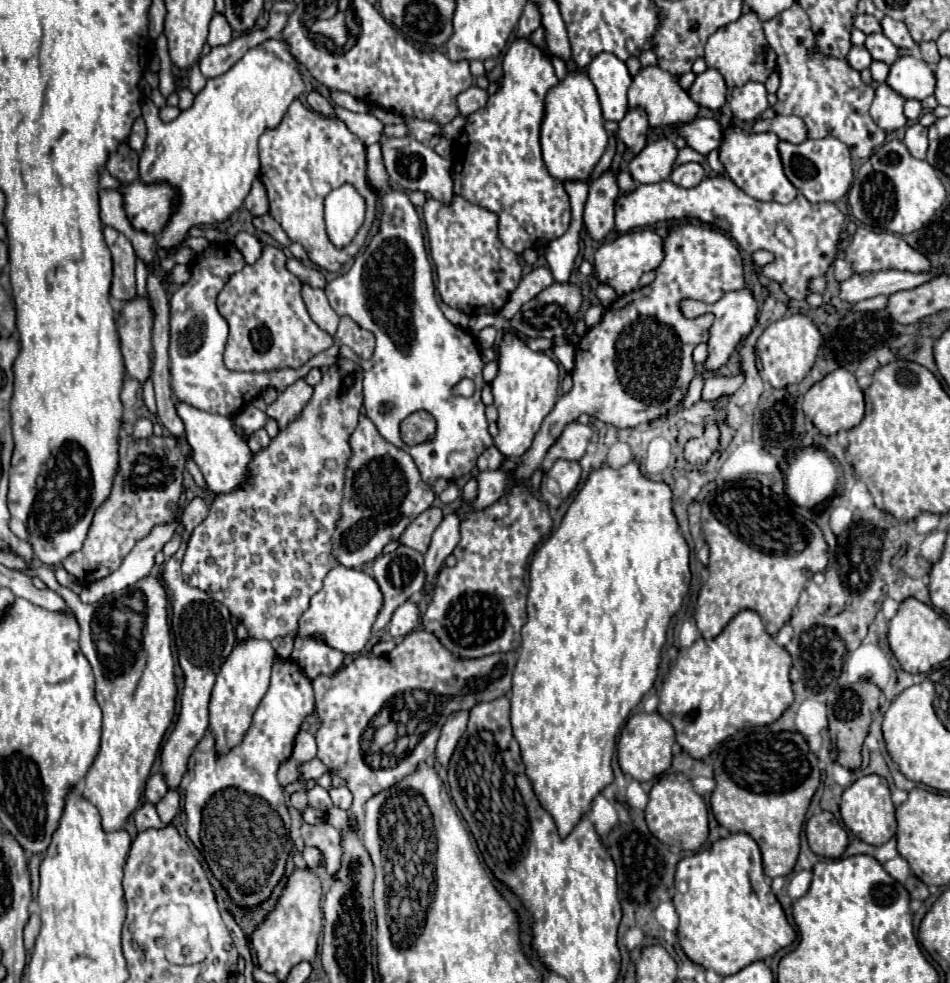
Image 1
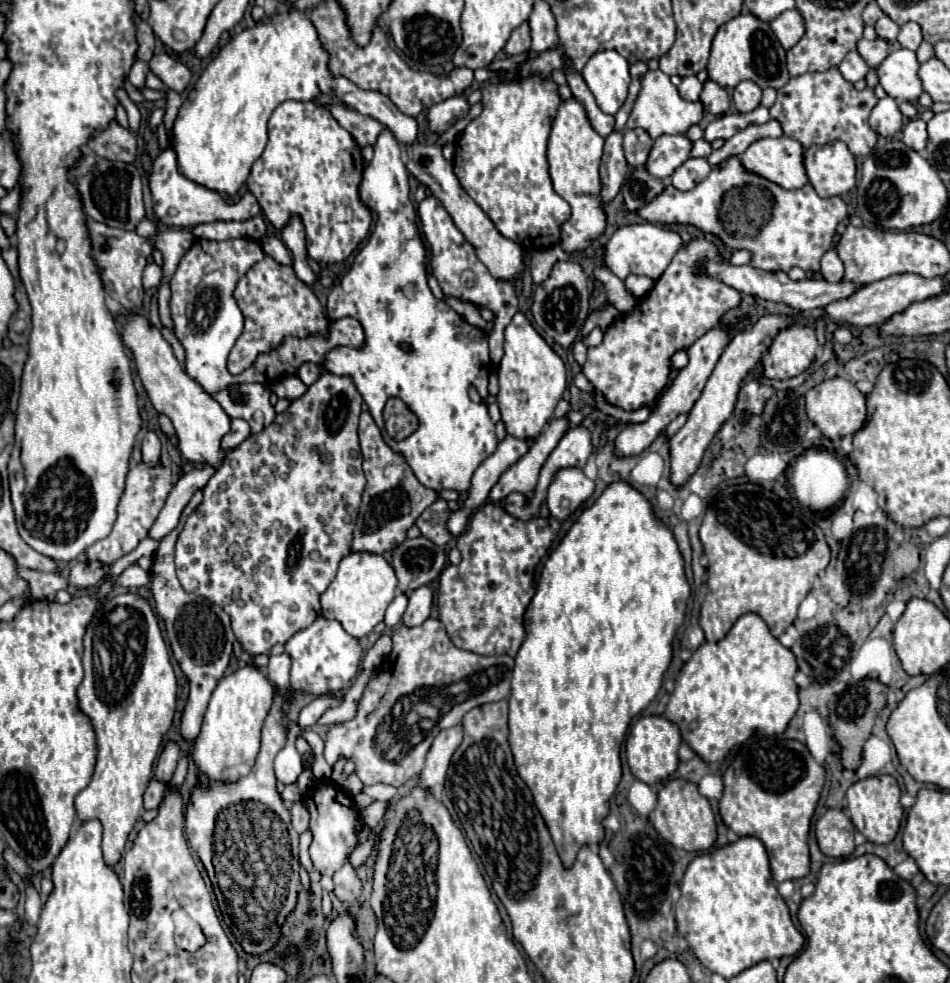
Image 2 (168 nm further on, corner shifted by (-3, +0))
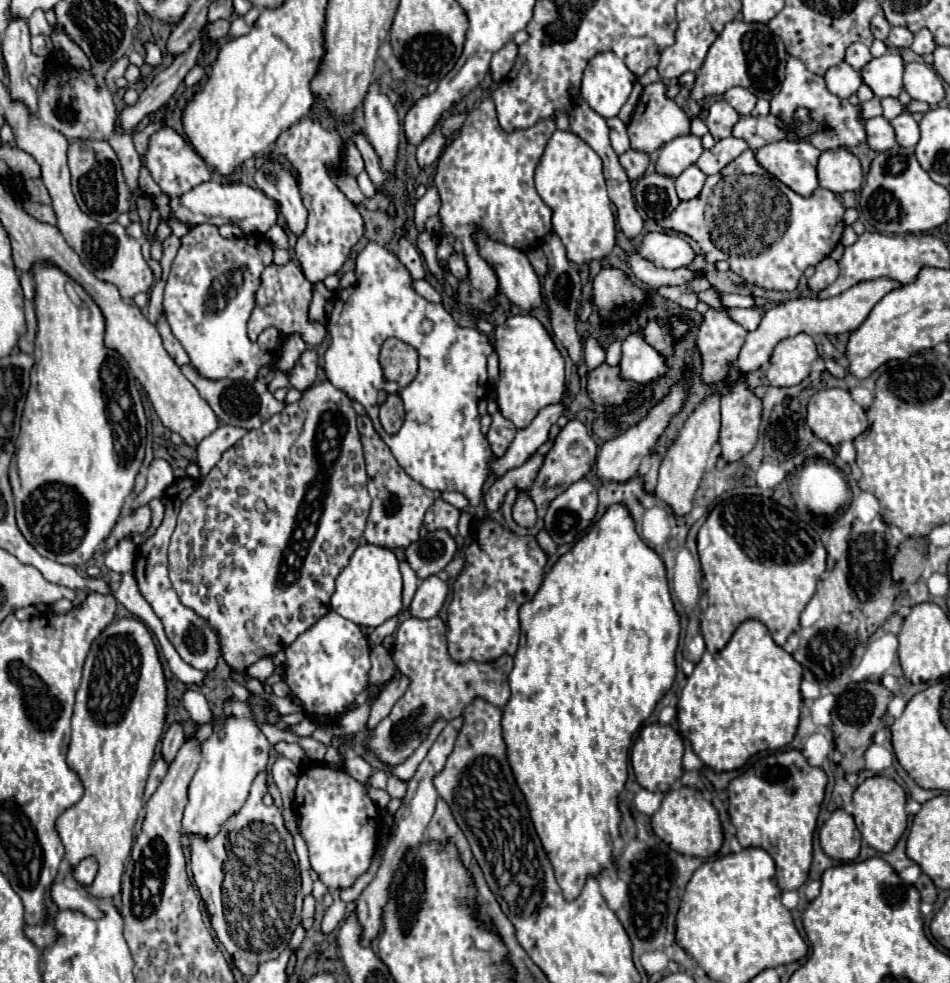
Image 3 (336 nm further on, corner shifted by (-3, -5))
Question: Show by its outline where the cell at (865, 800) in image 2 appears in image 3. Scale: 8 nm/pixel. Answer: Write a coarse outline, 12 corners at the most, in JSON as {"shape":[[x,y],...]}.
{"shape":[[889,777],[853,793],[853,819],[881,853],[907,827],[905,791]]}

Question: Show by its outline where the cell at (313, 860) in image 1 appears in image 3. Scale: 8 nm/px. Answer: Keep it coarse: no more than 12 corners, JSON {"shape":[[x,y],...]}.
{"shape":[[313,763],[293,805],[331,891],[371,865],[381,819],[363,785]]}

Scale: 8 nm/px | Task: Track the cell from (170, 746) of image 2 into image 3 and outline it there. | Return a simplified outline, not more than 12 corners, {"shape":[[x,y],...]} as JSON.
{"shape":[[179,723],[171,725],[163,737],[161,755],[173,763],[185,743]]}

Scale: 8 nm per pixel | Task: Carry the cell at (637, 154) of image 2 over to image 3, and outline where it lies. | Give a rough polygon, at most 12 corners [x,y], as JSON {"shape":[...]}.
{"shape":[[629,149],[619,155],[629,179],[649,167],[651,155]]}

